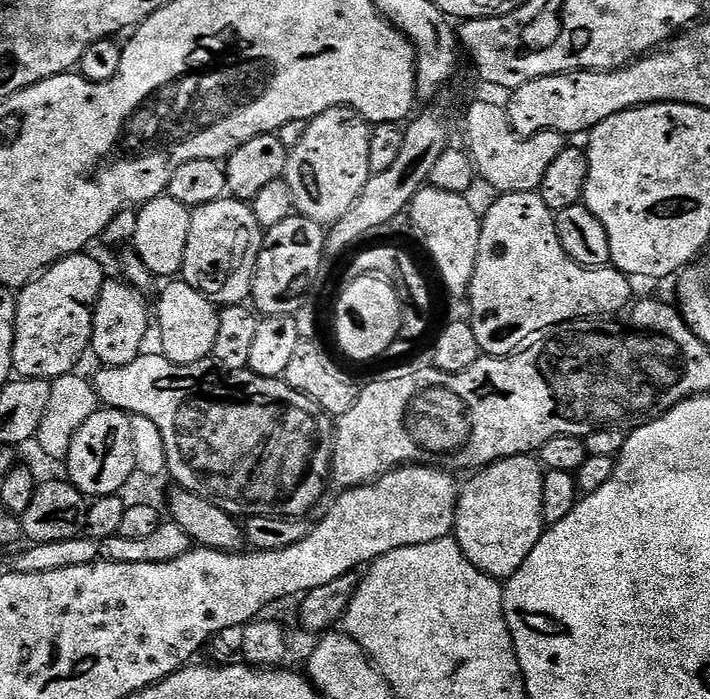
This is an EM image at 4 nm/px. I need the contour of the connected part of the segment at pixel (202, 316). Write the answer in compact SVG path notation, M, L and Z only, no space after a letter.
M172 278L160 292L160 301L154 306L154 324L160 327L159 351L175 364L193 364L211 357L218 335L220 308L203 296L183 278Z

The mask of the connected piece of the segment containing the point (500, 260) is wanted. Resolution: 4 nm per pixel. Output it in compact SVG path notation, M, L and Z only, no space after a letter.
M539 191L506 192L495 199L480 221L478 262L474 266L474 278L467 294L467 299L472 300L470 323L474 338L478 338L478 346L484 356L510 356L523 349L526 342L567 324L569 320L611 318L633 303L633 281L624 273L611 266L584 268L568 257L566 250L562 250L556 217L546 202L542 202Z

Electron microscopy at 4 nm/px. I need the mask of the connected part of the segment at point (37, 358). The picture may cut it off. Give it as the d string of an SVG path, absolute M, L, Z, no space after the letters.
M82 251L62 258L19 289L12 351L12 371L17 377L51 382L72 374L78 358L90 347L92 315L106 273L103 266L88 255Z

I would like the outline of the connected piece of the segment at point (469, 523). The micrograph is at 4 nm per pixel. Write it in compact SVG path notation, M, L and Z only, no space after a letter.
M531 455L508 456L473 476L476 477L458 492L454 539L478 570L488 576L507 578L526 562L530 550L546 531L542 514L544 472Z

